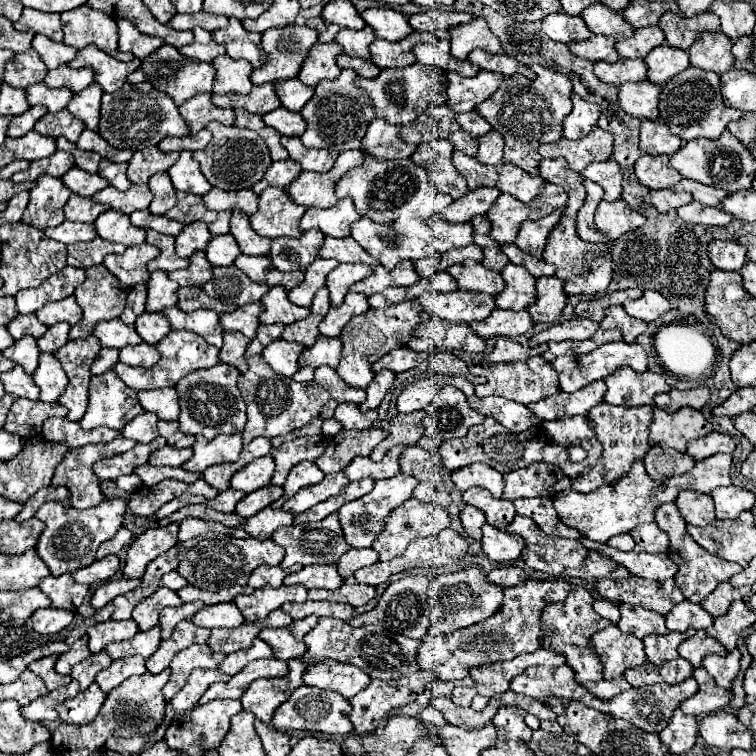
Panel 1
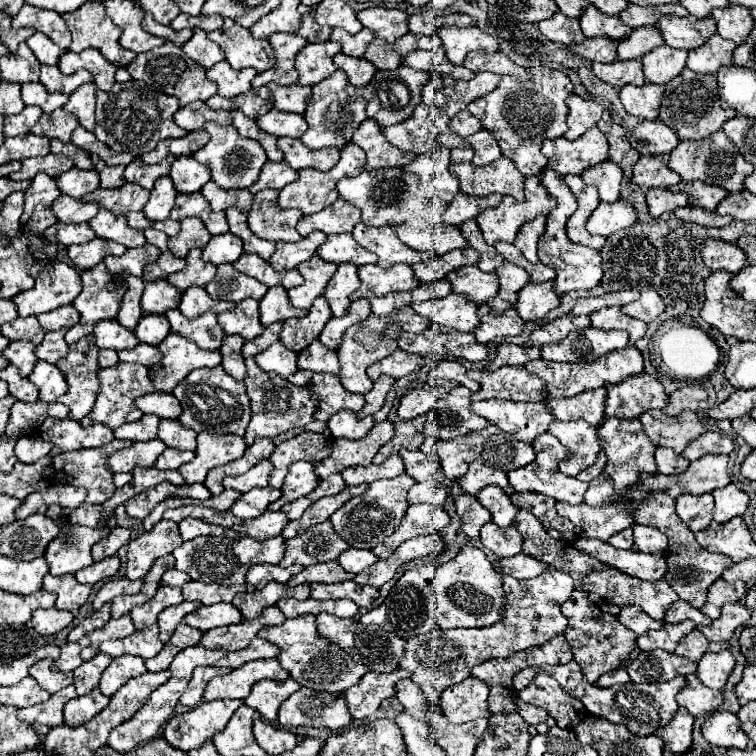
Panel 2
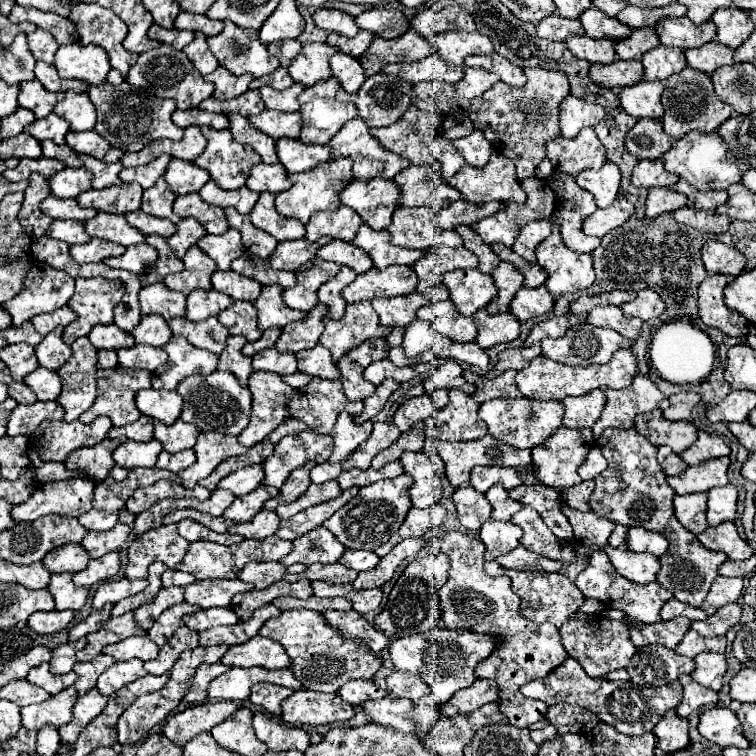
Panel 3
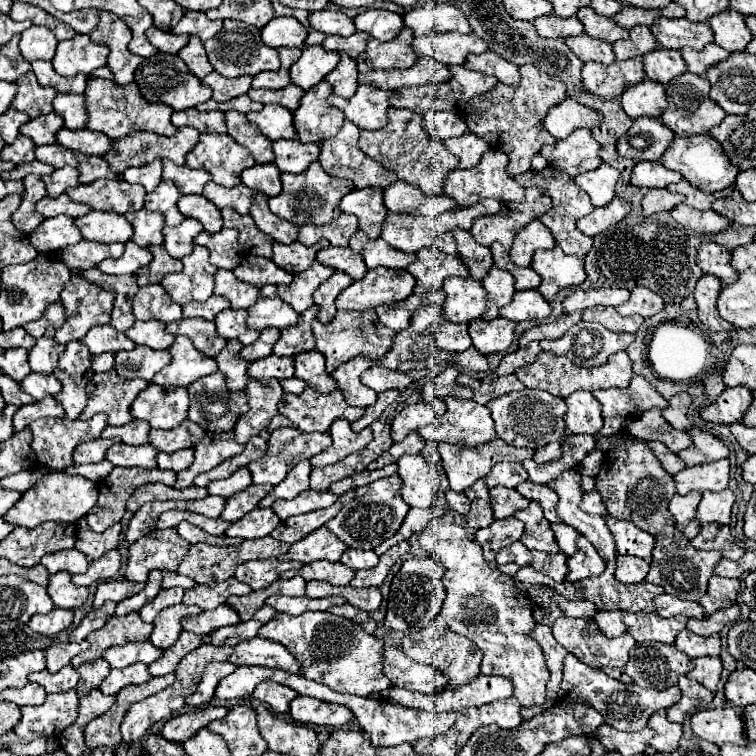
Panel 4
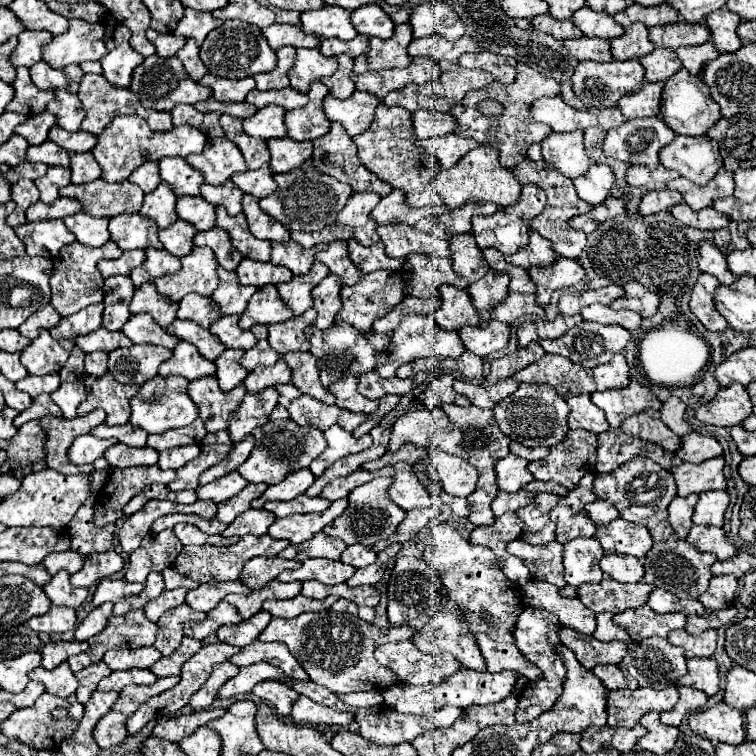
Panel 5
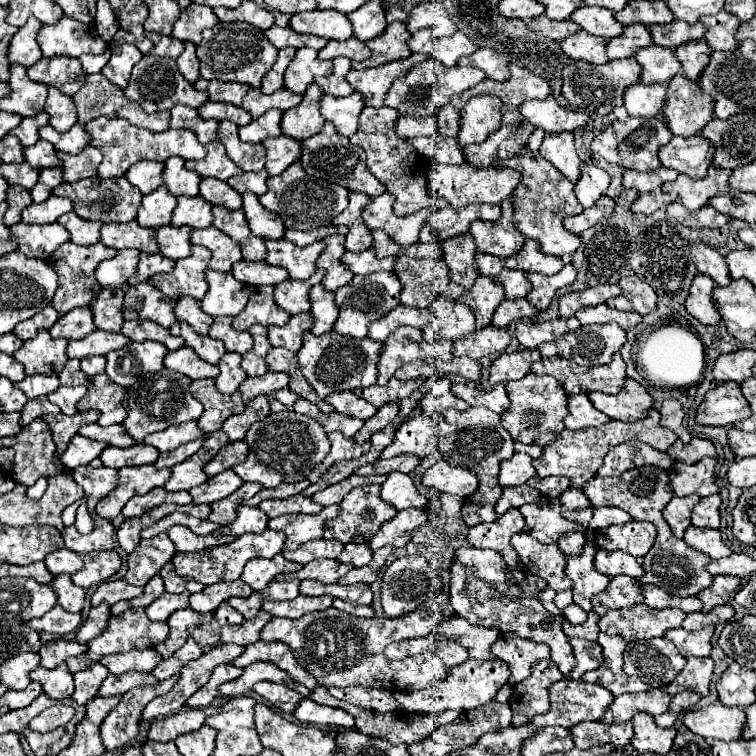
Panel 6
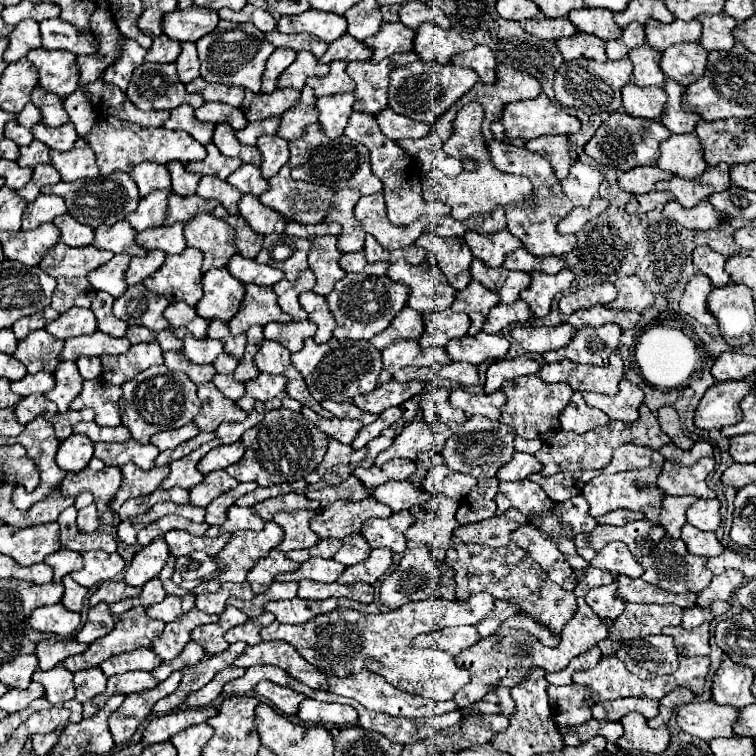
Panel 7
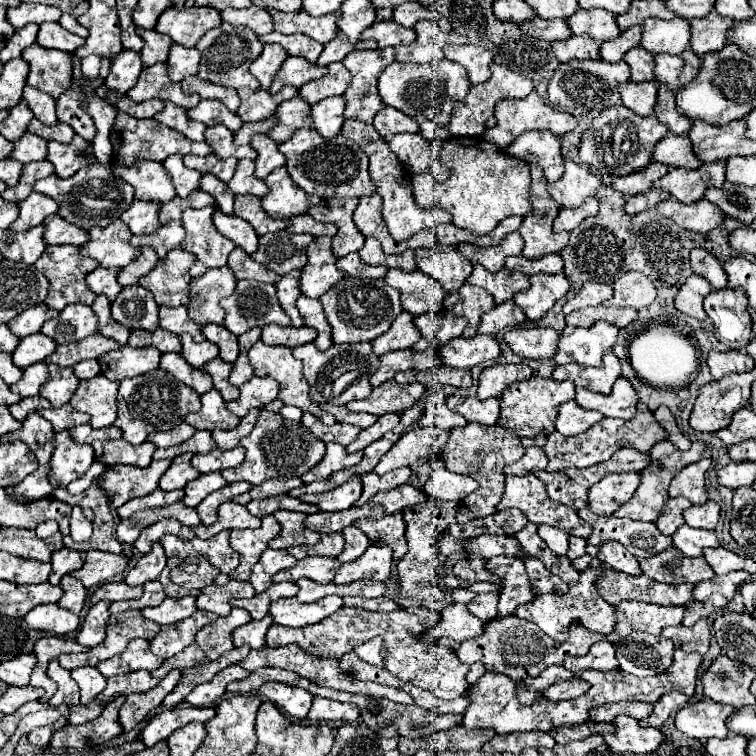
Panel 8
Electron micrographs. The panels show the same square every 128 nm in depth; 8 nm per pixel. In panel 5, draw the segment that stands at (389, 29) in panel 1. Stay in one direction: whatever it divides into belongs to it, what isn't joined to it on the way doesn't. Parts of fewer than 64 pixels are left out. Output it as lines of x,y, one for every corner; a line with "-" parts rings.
366,4
352,12
352,24
358,34
390,38
394,34
394,22
378,4

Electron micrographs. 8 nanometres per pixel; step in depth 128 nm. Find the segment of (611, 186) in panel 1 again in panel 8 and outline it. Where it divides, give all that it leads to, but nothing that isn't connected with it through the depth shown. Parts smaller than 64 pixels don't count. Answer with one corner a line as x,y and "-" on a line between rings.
566,160
566,172
560,180
548,184
548,192
562,208
578,208
588,196
594,196
600,178
592,174
586,166

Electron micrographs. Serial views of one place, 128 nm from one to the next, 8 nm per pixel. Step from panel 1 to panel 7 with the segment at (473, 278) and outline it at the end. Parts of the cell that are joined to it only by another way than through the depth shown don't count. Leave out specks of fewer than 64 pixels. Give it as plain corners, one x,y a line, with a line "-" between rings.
442,310
442,312
430,312
424,314
424,326
426,332
420,338
420,346
446,346
452,338
462,338
468,328
470,320
464,312
454,312
454,310

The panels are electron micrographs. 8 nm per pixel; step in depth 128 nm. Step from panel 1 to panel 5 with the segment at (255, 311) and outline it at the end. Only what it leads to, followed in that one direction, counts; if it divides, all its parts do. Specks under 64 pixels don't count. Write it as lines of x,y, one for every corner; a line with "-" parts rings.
222,316
220,320
216,320
212,326
210,326
210,332
216,334
224,344
226,348
252,348
256,344
256,338
250,330
240,330
238,328
238,320
240,316

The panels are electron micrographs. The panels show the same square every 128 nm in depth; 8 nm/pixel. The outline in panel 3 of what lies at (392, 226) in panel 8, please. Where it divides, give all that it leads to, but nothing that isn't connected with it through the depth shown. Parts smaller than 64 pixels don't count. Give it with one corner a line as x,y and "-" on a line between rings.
410,106
406,110
406,114
396,124
386,126
386,128
372,128
372,136
376,136
386,150
408,158
410,164
418,166
418,164
430,164
434,160
440,160
442,162
442,178
444,180
454,176
466,164
464,158
456,152
452,140
448,140
444,136
444,132
442,132
442,116
440,114
432,114
432,112
422,112
416,106

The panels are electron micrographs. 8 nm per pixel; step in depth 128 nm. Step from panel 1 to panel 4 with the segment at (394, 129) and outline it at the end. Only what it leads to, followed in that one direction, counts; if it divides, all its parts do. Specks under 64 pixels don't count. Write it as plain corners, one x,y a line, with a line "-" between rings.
346,120
336,136
332,136
332,138
328,138
328,140
322,142
318,162
322,164
322,168
324,168
328,174
352,180
356,188
368,188
368,186
386,188
388,184
392,184
392,182
396,180
396,172
384,168
382,164
376,164
376,160
372,160
370,156
366,156
366,154
360,150
360,146
358,146
358,136
360,136
360,128
358,128
356,124
352,124
350,120

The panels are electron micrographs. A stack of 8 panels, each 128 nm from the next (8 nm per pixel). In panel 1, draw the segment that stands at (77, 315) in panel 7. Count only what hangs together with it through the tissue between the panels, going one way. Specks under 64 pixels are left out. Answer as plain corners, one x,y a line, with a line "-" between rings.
104,264
86,268
85,273
86,279
74,292
84,316
76,326
70,328
72,340
90,336
96,324
102,320
118,318
124,312
128,296
128,288
120,284

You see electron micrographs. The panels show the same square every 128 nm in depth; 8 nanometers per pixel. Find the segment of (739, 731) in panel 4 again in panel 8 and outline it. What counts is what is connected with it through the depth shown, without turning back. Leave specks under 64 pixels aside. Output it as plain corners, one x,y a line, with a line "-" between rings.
704,698
698,704
690,704
676,714
676,728
692,738
726,738
726,718
732,712
732,706

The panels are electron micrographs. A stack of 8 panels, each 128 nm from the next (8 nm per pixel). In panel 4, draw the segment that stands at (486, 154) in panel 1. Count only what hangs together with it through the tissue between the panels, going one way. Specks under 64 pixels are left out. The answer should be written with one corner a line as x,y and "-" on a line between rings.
466,132
464,136
458,138
444,140
444,144
454,156
460,158
460,168
474,168
474,164
480,162
482,154
490,148
486,140
482,140
472,132

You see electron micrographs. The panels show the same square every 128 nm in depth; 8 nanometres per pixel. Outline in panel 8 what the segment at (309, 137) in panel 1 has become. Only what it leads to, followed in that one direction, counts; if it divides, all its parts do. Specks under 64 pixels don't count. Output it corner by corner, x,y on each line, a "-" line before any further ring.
294,96
292,100
282,102
276,110
276,118
278,118
278,126
272,128
268,136
278,144
284,140
290,140
290,136
298,128
312,128
310,104
302,96

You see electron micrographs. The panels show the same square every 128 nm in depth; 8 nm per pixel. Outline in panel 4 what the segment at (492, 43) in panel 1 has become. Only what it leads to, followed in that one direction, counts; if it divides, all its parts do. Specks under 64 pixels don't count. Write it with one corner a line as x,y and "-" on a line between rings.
428,34
424,38
414,38
414,48
418,56
432,56
438,62
452,66
464,64
468,54
482,54
488,44
476,34

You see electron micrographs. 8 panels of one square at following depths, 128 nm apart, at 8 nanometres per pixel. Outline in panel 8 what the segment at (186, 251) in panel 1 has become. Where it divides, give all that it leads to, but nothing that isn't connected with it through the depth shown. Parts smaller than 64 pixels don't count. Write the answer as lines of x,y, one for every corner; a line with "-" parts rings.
180,220
176,222
170,222
166,226
160,226
156,232
148,234
148,236
132,236
132,244
136,248
142,248
142,246
152,246
160,258
164,258
170,250
174,248
180,248
180,244
184,242
184,228
180,224

